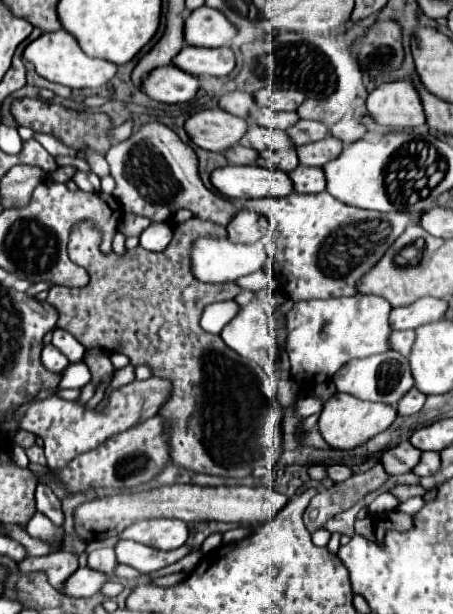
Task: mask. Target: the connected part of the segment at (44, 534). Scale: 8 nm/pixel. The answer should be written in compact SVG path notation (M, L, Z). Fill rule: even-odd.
M35 512L35 516L29 520L29 524L25 528L33 538L41 538L45 542L49 542L49 534L53 534L51 520L41 512Z

